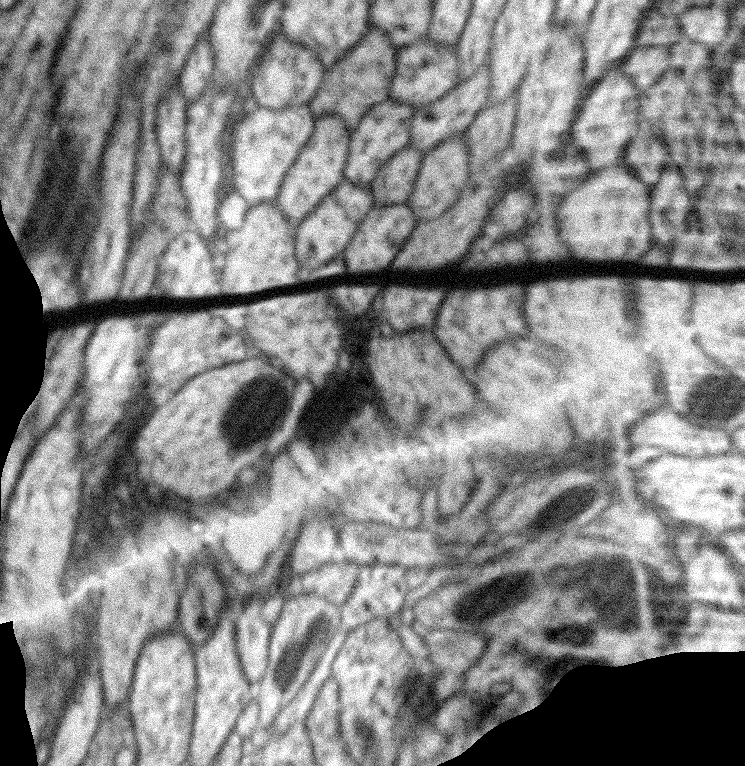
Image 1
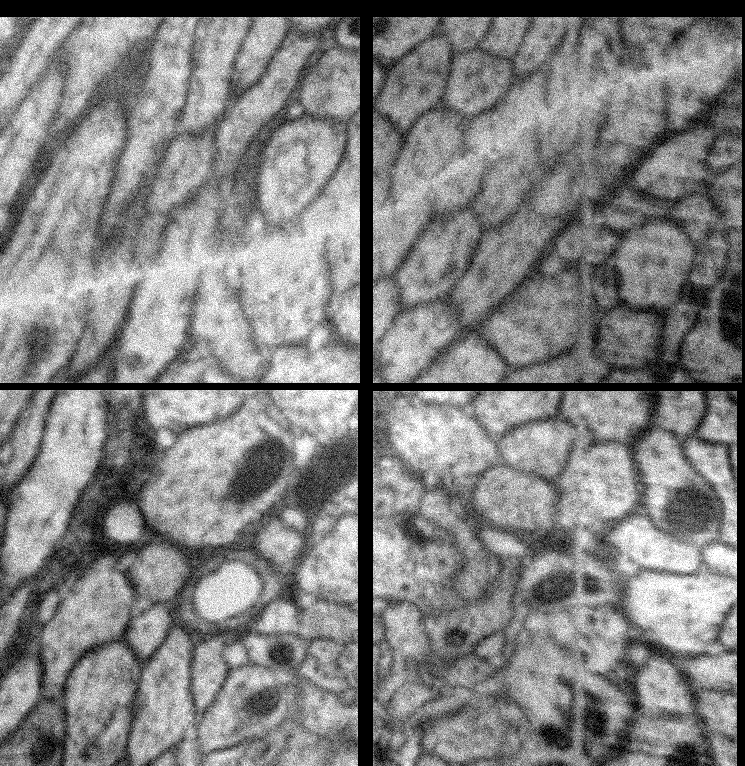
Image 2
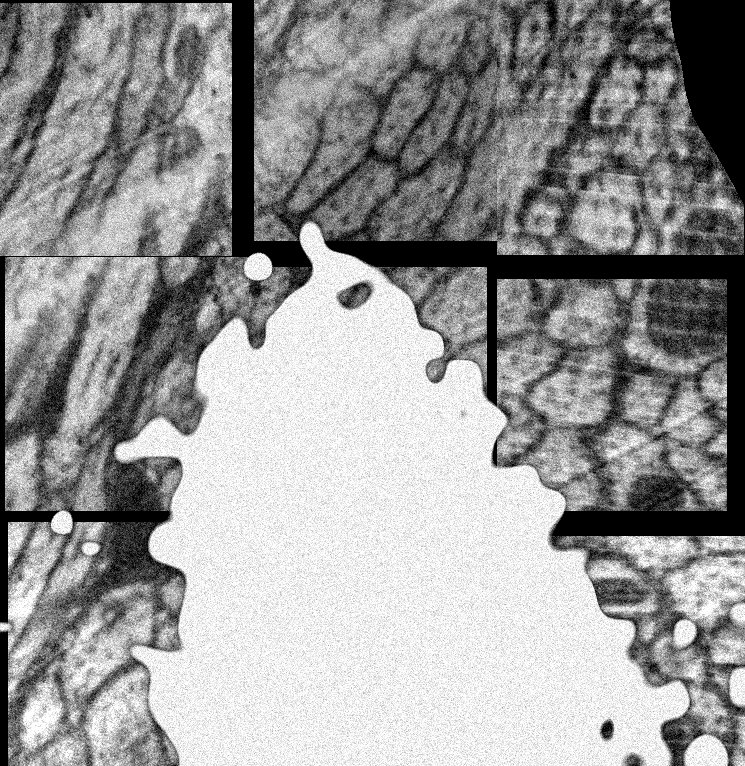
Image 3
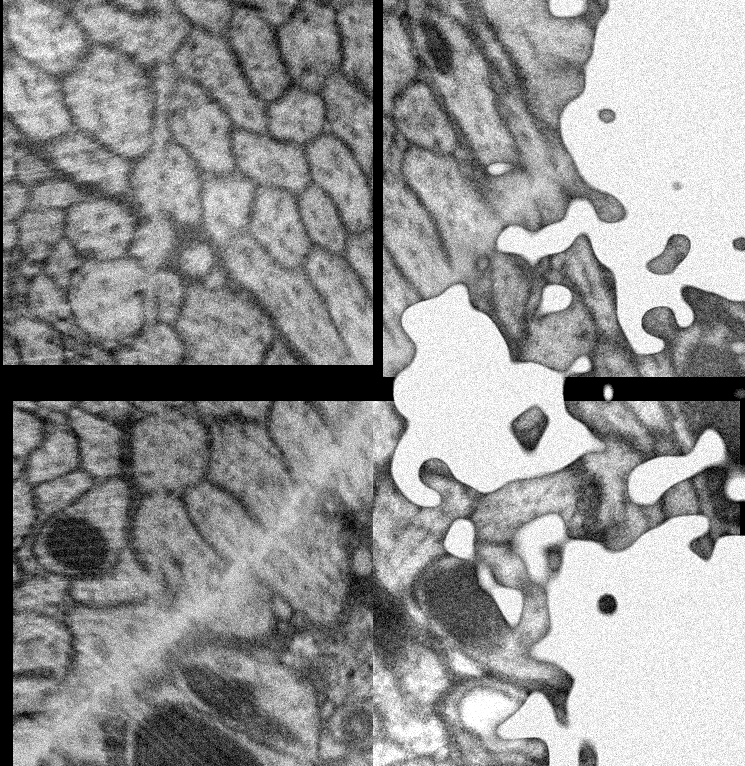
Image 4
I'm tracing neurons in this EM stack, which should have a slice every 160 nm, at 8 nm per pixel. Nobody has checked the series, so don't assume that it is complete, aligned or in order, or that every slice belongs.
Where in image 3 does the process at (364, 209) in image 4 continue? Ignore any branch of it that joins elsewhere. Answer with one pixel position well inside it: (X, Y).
(408, 105)

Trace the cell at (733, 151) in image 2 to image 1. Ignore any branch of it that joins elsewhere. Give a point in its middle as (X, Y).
(648, 66)

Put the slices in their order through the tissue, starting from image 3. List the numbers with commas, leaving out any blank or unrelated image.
3, 2, 1, 4

